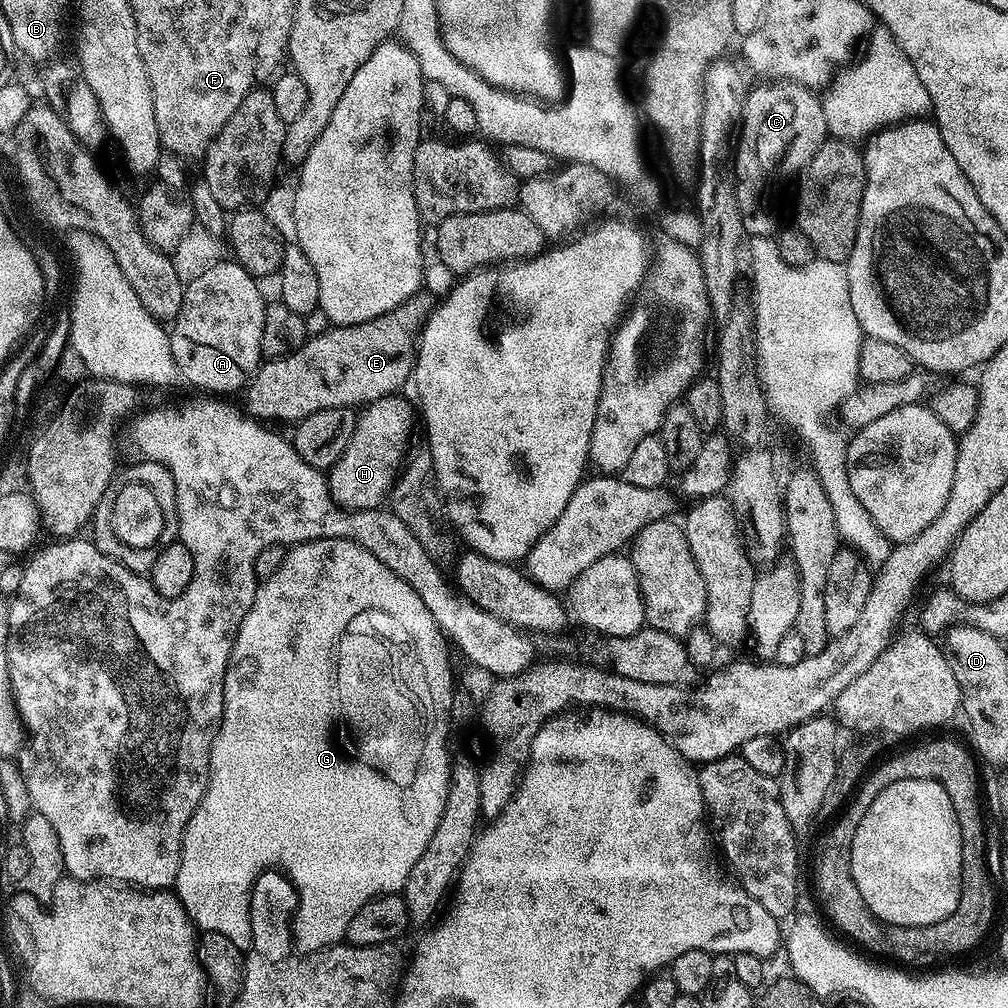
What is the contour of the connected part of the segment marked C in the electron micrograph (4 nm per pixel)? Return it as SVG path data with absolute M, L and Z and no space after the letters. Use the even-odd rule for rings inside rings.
M766 82L762 86L762 88L754 89L749 96L743 97L742 115L738 121L740 141L736 144L734 181L737 208L741 214L742 226L749 237L772 236L777 231L776 208L772 205L771 198L768 197L768 191L779 180L799 174L808 165L810 158L814 158L817 150L824 145L825 140L829 139L823 103L811 89L787 82Z

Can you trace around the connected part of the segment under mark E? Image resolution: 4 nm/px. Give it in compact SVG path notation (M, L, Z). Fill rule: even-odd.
M427 290L415 292L410 298L406 298L406 302L402 302L398 306L394 306L394 310L390 310L386 314L382 314L378 318L370 318L361 324L345 324L343 326L332 326L322 333L320 336L313 336L304 341L302 347L297 348L295 352L290 352L286 356L277 356L269 359L267 362L261 363L254 379L251 381L248 392L247 411L251 413L255 419L261 422L272 422L268 420L292 420L291 422L299 422L305 420L311 412L317 412L323 408L350 408L355 409L357 406L372 404L375 400L381 400L384 396L390 396L401 391L400 387L404 383L411 381L414 376L416 367L416 349L420 339L421 332L424 331L424 324L428 320L428 315L434 311L434 299Z

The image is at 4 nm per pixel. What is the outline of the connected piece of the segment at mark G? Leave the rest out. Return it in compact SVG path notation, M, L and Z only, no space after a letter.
M324 538L323 540L311 540L305 544L293 544L285 551L282 566L278 566L278 570L274 570L274 574L270 574L270 578L259 581L254 594L254 602L250 606L246 618L242 618L242 626L237 630L232 641L232 653L230 654L230 662L226 666L226 678L224 679L224 713L222 714L220 729L210 750L210 774L208 775L206 794L184 831L182 854L180 855L174 891L177 898L182 902L186 914L200 932L226 934L226 938L230 938L230 942L234 942L234 946L245 950L251 949L252 935L248 928L248 884L252 884L252 876L256 876L256 872L260 872L260 868L264 868L264 864L284 864L284 868L288 868L288 872L292 872L292 876L296 876L296 884L300 884L300 896L304 896L304 901L300 904L300 920L296 920L296 928L292 932L292 938L295 947L304 954L320 952L324 948L331 948L333 944L341 943L347 937L350 918L354 918L354 914L358 914L358 910L362 910L362 906L366 906L366 902L370 902L376 896L403 893L406 878L410 878L410 870L414 870L414 862L418 862L418 858L422 858L422 854L426 854L426 846L430 846L430 838L434 838L434 830L438 830L438 822L442 818L442 810L446 806L446 798L448 797L450 753L447 750L447 740L450 733L449 716L452 700L449 651L446 636L438 626L438 622L434 622L434 614L430 614L430 610L426 610L426 602L422 602L420 595L409 584L402 582L402 578L398 578L398 574L394 574L389 568L382 566L382 562L378 562L378 558L374 558L374 554L370 554L370 550L362 550L362 546L358 546L349 540Z

